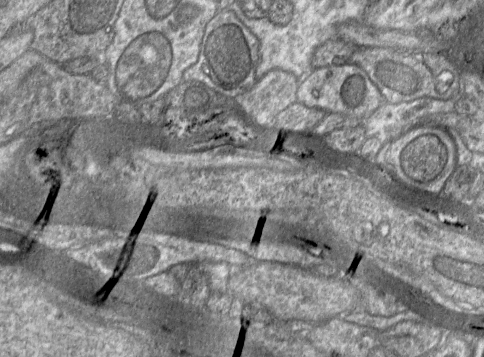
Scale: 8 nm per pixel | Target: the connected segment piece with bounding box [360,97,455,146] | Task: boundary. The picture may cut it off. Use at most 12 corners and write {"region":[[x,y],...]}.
{"region":[[455,99],[384,102],[362,120],[366,138],[388,143],[388,131],[436,113]]}

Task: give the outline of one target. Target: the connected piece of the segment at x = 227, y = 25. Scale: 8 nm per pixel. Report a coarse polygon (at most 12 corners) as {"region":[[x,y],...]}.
{"region":[[223,10],[183,81],[235,98],[256,83],[258,38]]}

